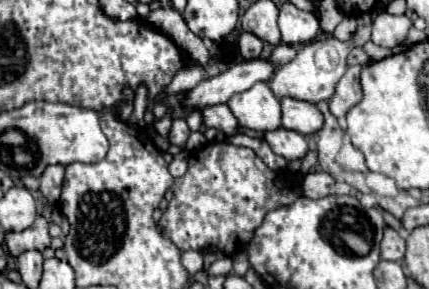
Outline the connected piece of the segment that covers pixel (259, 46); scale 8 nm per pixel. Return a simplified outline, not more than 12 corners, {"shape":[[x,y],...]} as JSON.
{"shape":[[249,32],[239,36],[239,52],[245,60],[259,58],[263,42]]}

